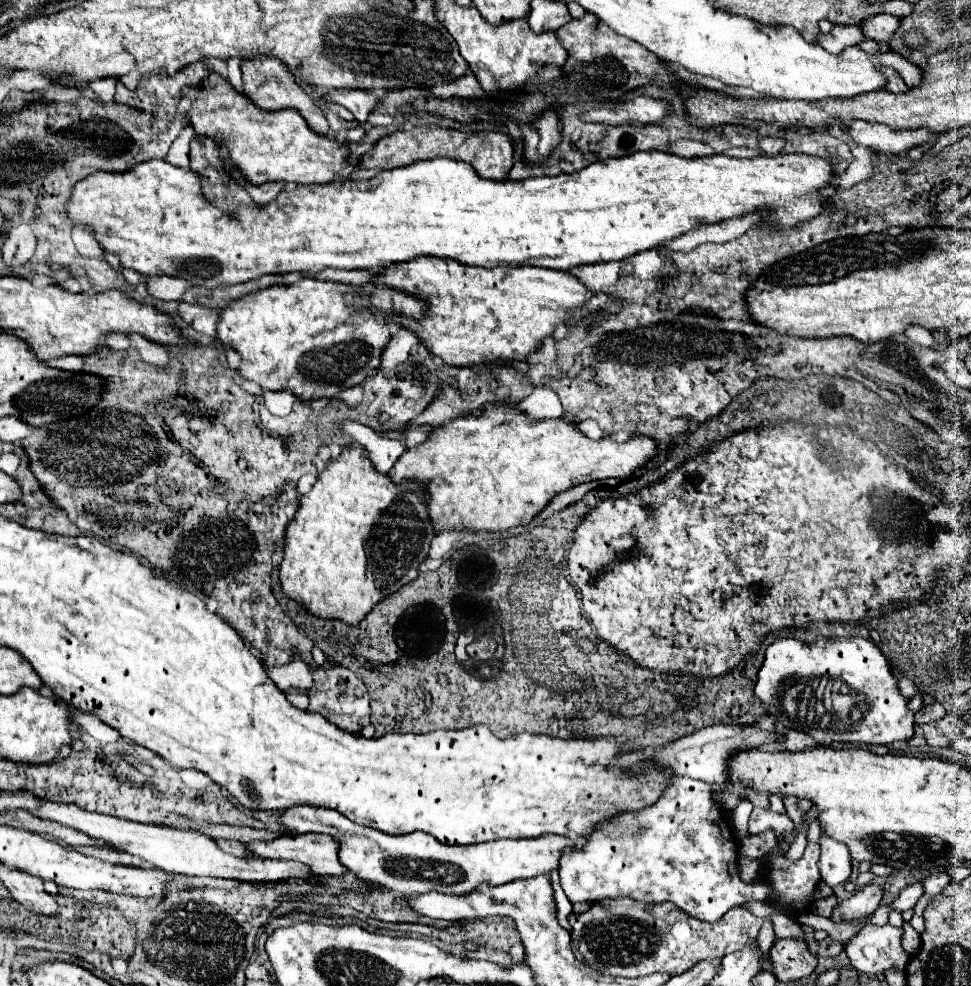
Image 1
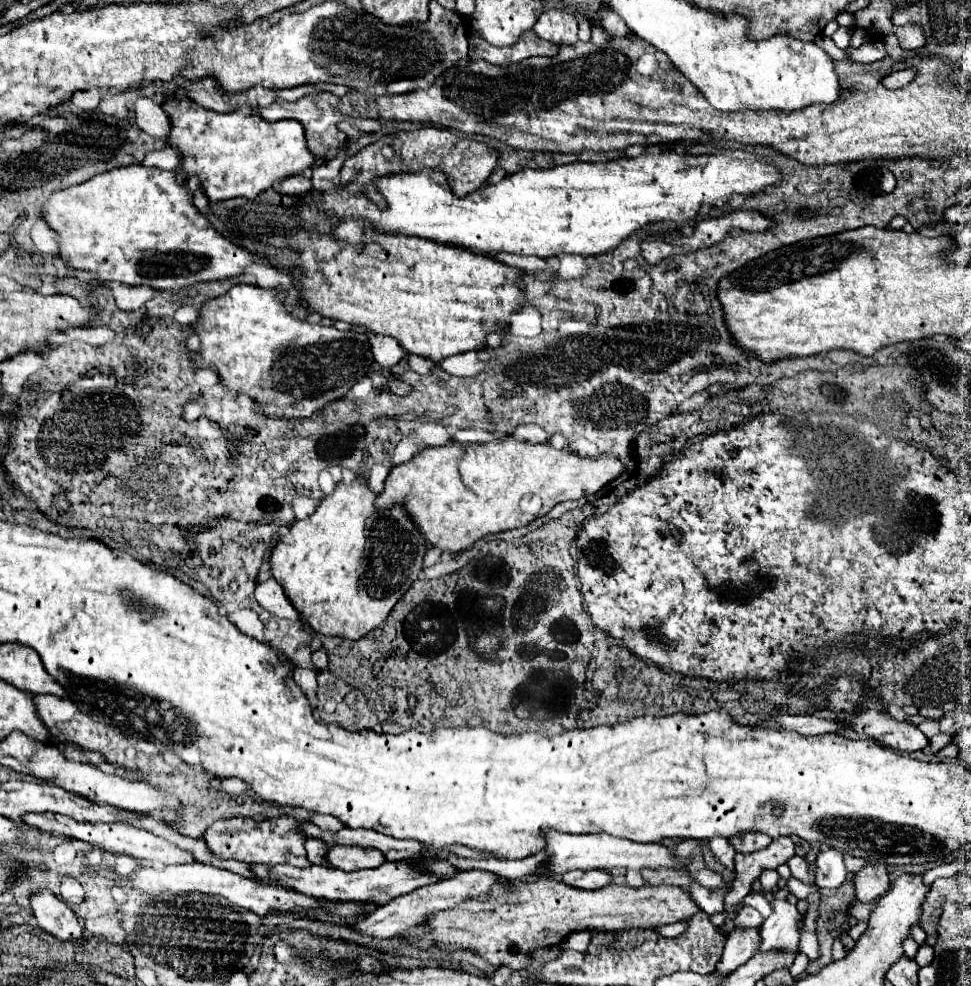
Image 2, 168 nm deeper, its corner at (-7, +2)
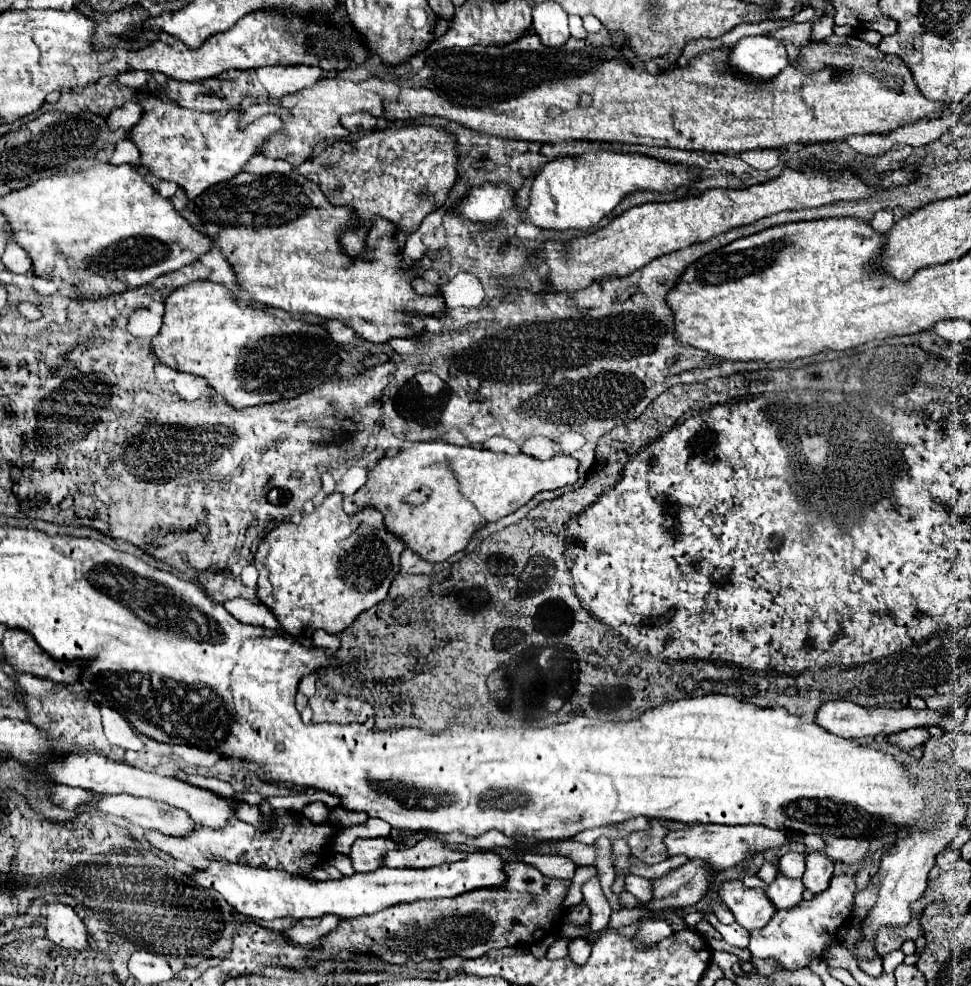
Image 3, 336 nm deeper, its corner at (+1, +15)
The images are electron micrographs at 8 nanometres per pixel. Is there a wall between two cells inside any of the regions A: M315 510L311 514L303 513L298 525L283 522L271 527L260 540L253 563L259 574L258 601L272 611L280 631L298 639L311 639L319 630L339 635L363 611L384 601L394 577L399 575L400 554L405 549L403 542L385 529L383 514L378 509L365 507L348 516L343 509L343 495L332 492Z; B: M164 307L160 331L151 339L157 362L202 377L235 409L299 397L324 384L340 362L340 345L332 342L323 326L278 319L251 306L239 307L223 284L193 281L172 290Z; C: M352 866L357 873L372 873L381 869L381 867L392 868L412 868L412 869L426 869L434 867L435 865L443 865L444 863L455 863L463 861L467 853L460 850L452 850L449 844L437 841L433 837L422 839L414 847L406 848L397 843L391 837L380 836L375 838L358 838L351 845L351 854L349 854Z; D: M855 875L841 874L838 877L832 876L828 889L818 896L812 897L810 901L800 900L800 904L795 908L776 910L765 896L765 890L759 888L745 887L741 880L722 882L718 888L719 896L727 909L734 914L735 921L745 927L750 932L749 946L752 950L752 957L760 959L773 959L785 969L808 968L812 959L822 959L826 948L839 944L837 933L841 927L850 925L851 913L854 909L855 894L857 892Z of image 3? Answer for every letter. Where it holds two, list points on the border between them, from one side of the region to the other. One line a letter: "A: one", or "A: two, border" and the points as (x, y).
A: one
B: one
C: two, border (400, 845), (384, 855), (383, 862), (385, 865)
D: two, border (777, 910), (762, 928), (757, 928), (750, 932)

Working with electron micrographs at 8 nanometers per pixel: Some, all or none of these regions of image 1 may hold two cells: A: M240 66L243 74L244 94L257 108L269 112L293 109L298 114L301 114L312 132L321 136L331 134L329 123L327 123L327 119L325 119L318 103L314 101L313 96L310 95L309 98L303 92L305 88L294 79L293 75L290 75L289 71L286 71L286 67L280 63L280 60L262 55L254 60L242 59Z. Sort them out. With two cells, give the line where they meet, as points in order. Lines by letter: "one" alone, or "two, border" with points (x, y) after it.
A: one

